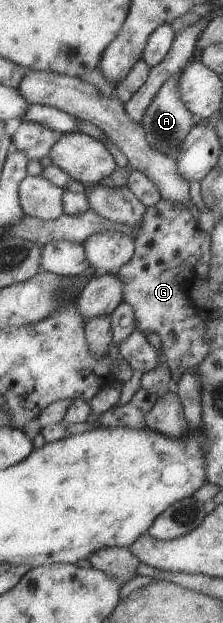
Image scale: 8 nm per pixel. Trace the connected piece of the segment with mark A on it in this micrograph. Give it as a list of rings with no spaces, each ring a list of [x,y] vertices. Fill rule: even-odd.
[[[170,76],[158,88],[156,95],[148,104],[144,115],[138,122],[142,128],[146,143],[154,150],[167,155],[169,158],[175,158],[180,144],[185,135],[193,128],[195,122],[194,115],[186,109],[186,106],[180,101],[178,89],[178,76]]]

